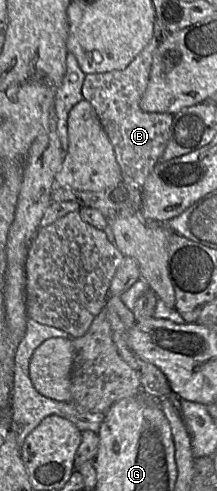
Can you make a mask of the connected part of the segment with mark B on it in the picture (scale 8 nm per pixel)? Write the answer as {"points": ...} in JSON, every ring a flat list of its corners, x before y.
{"points":[[155,25,151,40,132,62,122,70,86,74,82,85,83,99,94,108,102,127,114,147,122,182,141,188,156,164,161,161,170,134,173,115,145,112,140,108,146,90,153,54,161,41,170,35,164,27]]}

